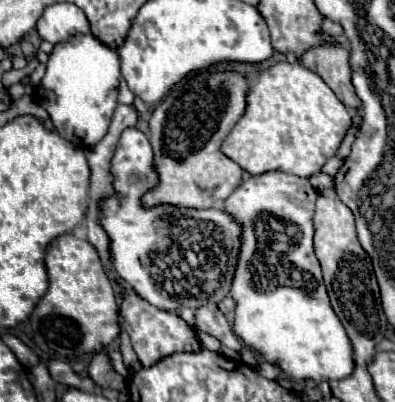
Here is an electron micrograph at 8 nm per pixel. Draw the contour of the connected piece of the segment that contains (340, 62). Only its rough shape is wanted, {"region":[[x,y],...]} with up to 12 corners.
{"region":[[322,42],[308,48],[302,64],[356,112],[362,102],[350,82],[348,50]]}

